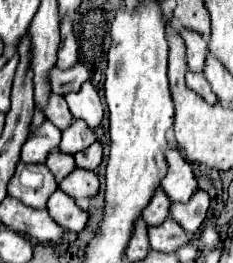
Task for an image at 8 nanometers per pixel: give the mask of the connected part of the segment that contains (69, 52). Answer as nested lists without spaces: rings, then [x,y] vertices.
[[[68,17],[62,19],[62,47],[58,49],[58,63],[56,67],[68,69],[78,61],[78,41],[74,37],[72,21]]]

